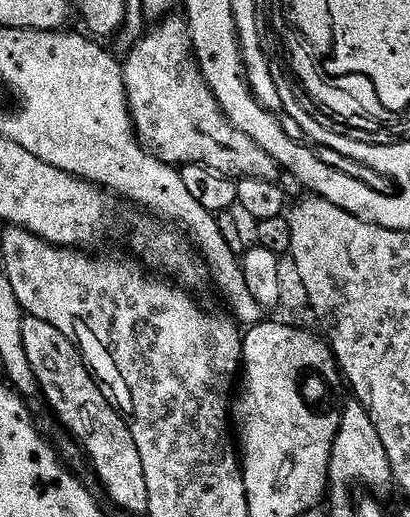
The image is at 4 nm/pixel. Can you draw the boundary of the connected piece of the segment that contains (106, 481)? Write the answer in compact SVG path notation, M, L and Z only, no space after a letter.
M25 316L22 320L22 348L26 348L26 358L36 376L39 393L44 393L48 406L60 417L60 422L69 430L71 437L78 443L81 451L92 461L92 470L104 490L112 498L137 498L146 496L146 476L142 476L142 456L138 456L138 444L134 444L134 436L130 436L130 428L123 414L116 409L99 382L92 376L84 359L80 357L75 344L62 336L54 324L46 324L46 320L38 320Z

